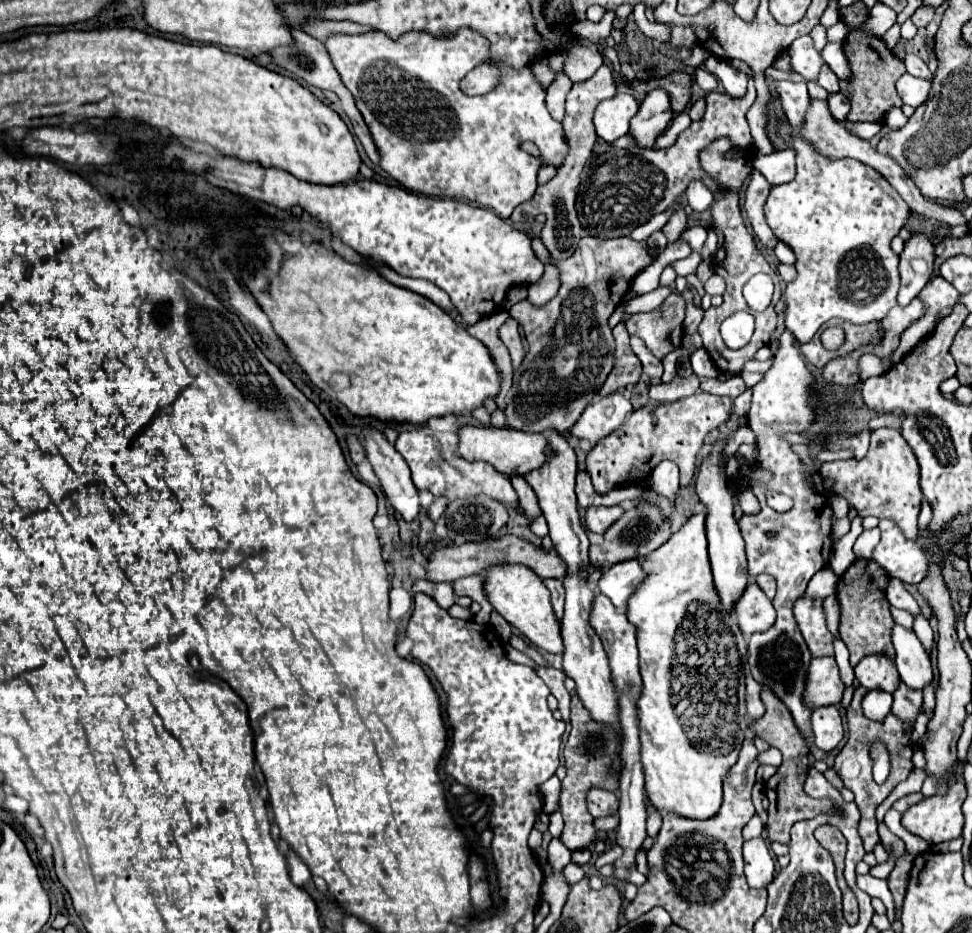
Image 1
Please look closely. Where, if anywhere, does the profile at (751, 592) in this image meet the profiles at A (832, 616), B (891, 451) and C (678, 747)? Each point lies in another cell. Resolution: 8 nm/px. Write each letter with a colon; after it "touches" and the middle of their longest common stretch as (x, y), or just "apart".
A: apart
B: apart
C: touches (739, 627)

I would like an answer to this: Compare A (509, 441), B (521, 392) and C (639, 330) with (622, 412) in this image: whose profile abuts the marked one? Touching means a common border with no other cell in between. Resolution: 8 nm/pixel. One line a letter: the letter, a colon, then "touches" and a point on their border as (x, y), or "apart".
A: apart
B: touches (583, 412)
C: apart

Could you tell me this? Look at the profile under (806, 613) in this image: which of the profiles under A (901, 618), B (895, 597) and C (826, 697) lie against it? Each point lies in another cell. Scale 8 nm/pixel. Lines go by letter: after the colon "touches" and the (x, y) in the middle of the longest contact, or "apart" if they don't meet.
A: apart
B: apart
C: touches (823, 655)

